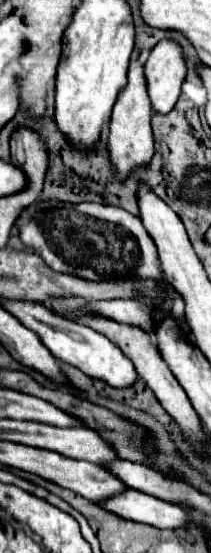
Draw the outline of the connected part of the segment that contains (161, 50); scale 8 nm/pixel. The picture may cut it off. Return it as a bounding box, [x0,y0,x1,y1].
[144,40,186,114]

